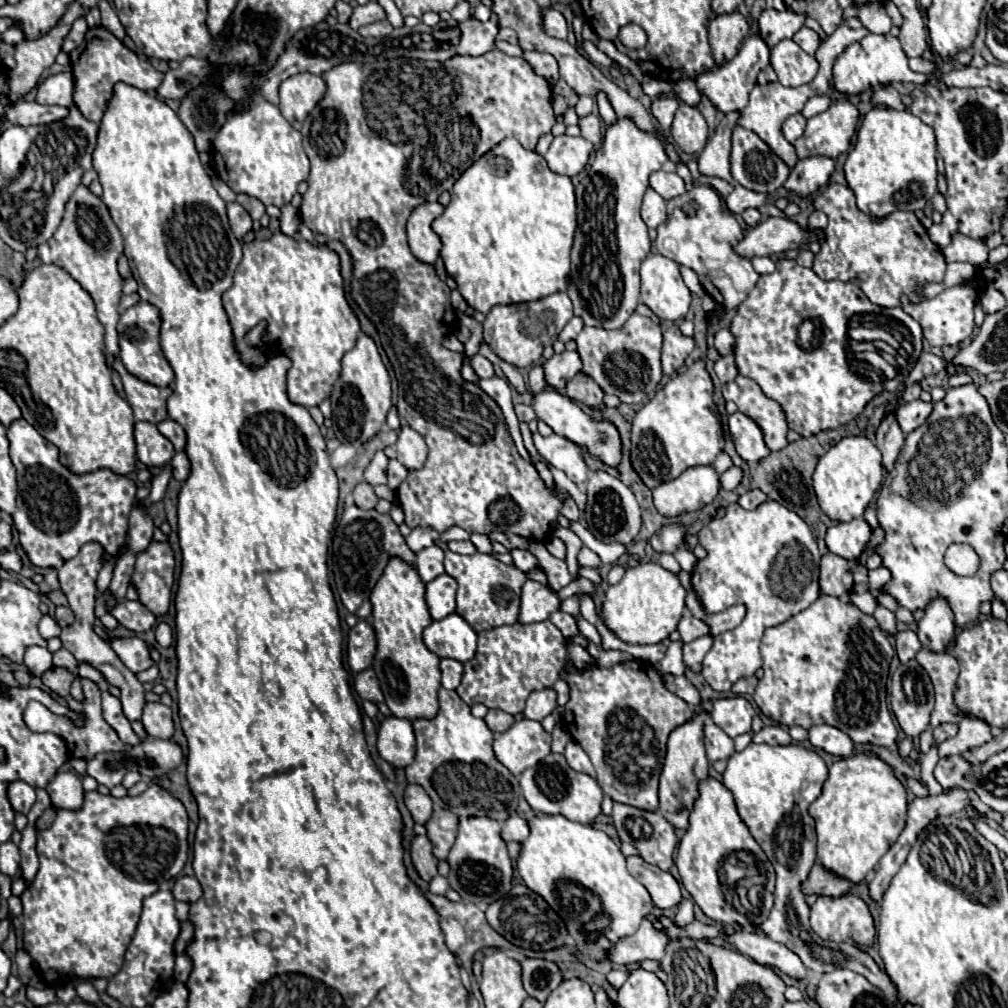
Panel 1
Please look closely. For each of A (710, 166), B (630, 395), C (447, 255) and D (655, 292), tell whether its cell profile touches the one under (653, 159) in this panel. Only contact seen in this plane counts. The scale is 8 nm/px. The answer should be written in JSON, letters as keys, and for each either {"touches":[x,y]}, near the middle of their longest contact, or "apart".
{"A":"apart","B":{"touches":[610,328]},"C":{"touches":[572,243]},"D":{"touches":[640,277]}}

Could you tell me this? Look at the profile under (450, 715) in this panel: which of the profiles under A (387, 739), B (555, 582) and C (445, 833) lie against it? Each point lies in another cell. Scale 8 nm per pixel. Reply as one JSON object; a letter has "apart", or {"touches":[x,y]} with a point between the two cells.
{"A":{"touches":[415,745]},"B":"apart","C":{"touches":[448,810]}}

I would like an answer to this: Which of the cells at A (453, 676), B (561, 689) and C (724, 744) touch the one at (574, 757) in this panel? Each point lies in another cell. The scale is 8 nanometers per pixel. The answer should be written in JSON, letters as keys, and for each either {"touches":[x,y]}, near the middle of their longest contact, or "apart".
{"A":"apart","B":"apart","C":"apart"}

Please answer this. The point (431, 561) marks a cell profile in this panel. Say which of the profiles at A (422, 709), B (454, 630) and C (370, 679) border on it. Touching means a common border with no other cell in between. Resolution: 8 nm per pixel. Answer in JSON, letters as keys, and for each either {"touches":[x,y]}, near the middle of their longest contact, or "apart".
{"A":{"touches":[419,574]},"B":"apart","C":"apart"}

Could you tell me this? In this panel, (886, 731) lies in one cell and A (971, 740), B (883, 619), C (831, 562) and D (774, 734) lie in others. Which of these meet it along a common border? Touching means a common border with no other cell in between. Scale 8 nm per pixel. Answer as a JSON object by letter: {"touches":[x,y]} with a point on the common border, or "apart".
{"A":"apart","B":{"touches":[879,625]},"C":{"touches":[833,595]},"D":{"touches":[779,725]}}

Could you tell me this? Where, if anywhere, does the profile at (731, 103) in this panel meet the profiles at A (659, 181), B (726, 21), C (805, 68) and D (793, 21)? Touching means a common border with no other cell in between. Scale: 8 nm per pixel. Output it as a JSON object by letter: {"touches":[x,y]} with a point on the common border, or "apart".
{"A":"apart","B":{"touches":[734,55]},"C":{"touches":[770,55]},"D":{"touches":[764,39]}}

